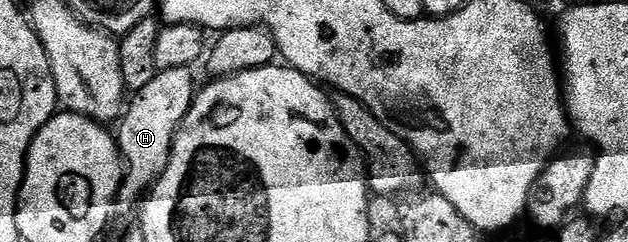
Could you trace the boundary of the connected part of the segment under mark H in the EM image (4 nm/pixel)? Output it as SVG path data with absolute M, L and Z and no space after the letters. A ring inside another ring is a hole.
M192 68L162 69L157 72L155 79L151 79L151 83L147 83L147 87L136 90L134 97L137 98L133 102L128 102L119 121L121 130L116 130L115 133L121 160L124 162L120 204L136 206L153 188L157 178L167 167L177 130L185 120L187 111L193 106L193 72Z

